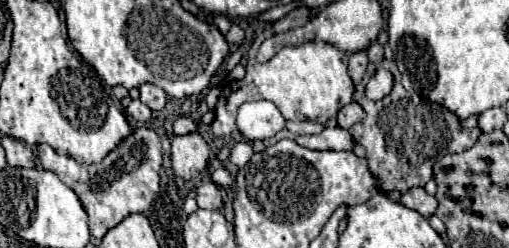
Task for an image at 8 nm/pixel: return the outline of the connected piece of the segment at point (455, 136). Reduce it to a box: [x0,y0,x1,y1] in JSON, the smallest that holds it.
[349,60,481,192]

